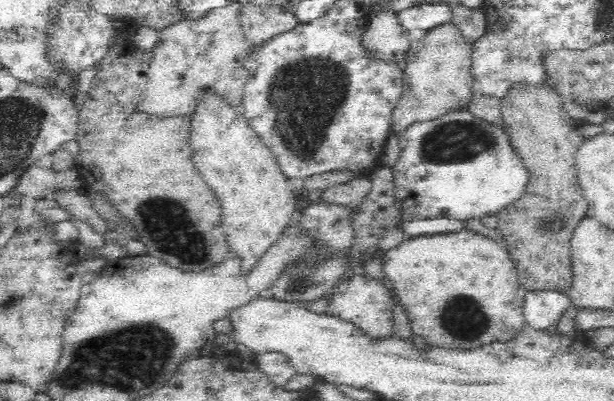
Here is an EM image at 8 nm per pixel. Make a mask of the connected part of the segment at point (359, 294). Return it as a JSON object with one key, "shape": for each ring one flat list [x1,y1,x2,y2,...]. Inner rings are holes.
{"shape":[[361,270,350,279,341,281,329,294,327,304,327,316,353,323,359,329,363,329,367,335,375,338,383,338,393,333,392,308,393,300,389,290,383,285,381,279,375,279]]}

